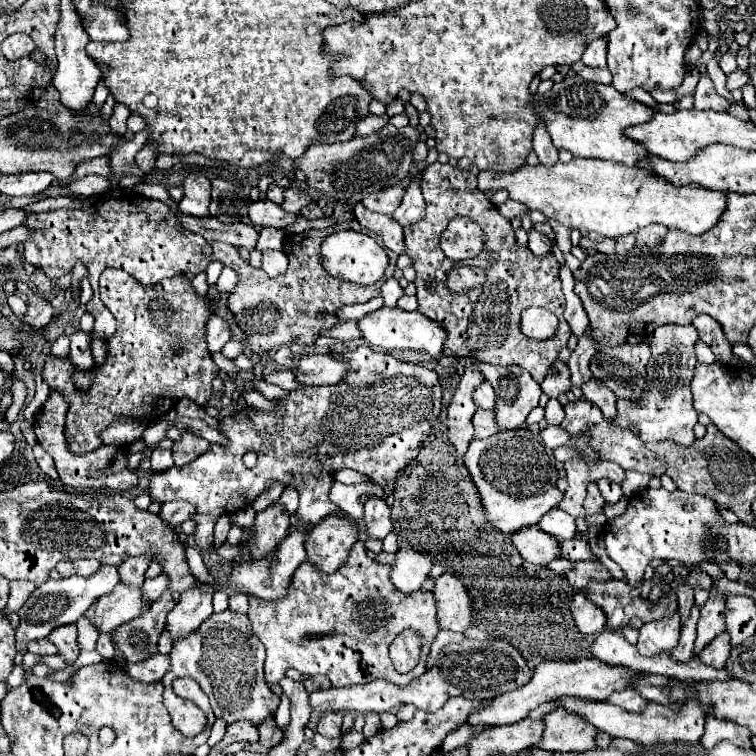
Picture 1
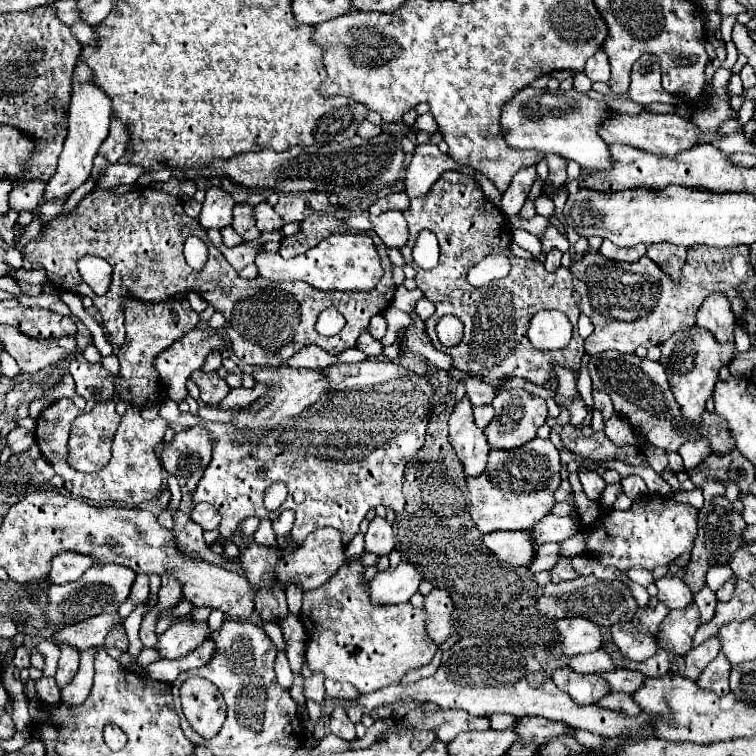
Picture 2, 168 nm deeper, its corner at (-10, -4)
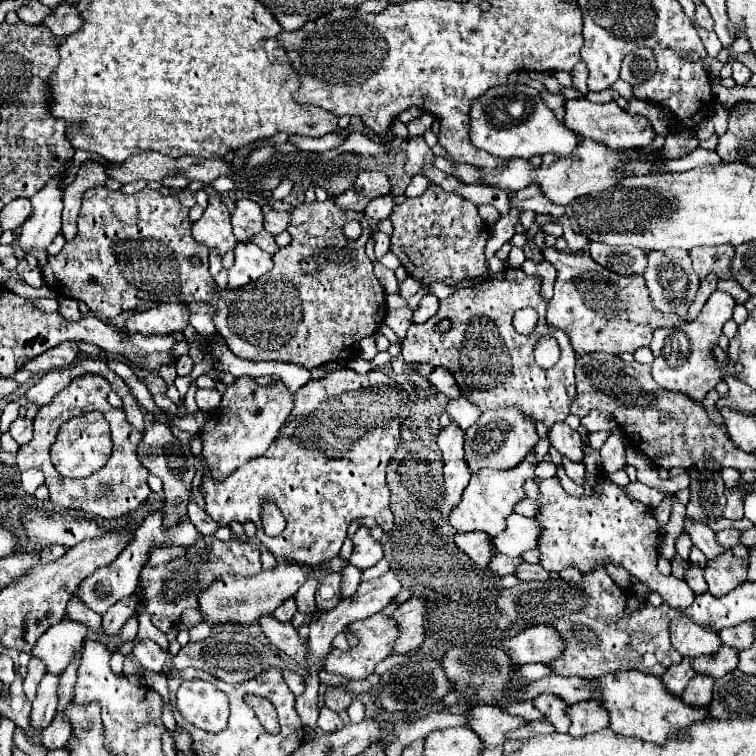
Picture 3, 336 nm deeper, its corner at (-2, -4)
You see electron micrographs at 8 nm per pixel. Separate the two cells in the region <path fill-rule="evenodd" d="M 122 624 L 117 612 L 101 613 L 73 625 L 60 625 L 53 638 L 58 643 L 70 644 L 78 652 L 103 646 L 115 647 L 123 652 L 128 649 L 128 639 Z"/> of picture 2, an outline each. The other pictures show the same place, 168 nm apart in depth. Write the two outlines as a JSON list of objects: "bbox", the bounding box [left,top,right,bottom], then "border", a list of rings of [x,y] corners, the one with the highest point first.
[{"bbox":[53,612,123,652],"border":[[[117,612],[101,613],[73,625],[60,625],[53,638],[58,643],[66,642],[78,652],[83,652],[90,648],[105,646],[105,639],[110,631],[122,624],[123,620],[119,618]]]},{"bbox":[105,625,128,651],"border":[[[118,625],[105,639],[105,648],[115,647],[120,649],[120,651],[126,651],[128,649],[128,639],[125,633],[123,625]]]}]

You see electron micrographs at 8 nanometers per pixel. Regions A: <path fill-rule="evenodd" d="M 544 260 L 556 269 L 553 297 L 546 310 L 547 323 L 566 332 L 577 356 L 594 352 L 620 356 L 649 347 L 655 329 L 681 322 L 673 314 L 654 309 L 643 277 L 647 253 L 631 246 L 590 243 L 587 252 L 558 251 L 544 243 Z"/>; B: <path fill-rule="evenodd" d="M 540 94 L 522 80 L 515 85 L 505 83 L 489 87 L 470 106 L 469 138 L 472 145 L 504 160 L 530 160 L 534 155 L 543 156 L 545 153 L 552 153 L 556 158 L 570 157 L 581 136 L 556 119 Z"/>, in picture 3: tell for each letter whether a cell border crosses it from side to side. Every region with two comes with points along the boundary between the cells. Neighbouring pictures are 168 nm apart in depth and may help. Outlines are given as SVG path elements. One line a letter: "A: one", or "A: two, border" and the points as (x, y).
A: two, border (588, 252), (602, 267), (611, 269), (617, 274), (642, 275)
B: one

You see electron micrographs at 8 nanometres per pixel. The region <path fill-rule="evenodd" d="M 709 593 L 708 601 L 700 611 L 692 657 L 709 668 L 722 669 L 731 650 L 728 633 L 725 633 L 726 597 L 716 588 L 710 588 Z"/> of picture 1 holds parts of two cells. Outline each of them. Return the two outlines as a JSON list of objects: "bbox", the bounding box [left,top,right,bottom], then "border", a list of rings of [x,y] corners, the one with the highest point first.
[{"bbox":[692,588,726,659],"border":[[[716,588],[709,589],[709,598],[702,606],[697,624],[697,637],[692,650],[692,657],[697,659],[697,655],[702,649],[711,643],[715,637],[725,632],[725,604],[726,600],[722,593]]]},{"bbox":[697,632,730,669],"border":[[[722,632],[702,649],[702,652],[697,655],[697,659],[709,665],[709,668],[722,669],[730,655],[730,650],[728,633]]]}]

